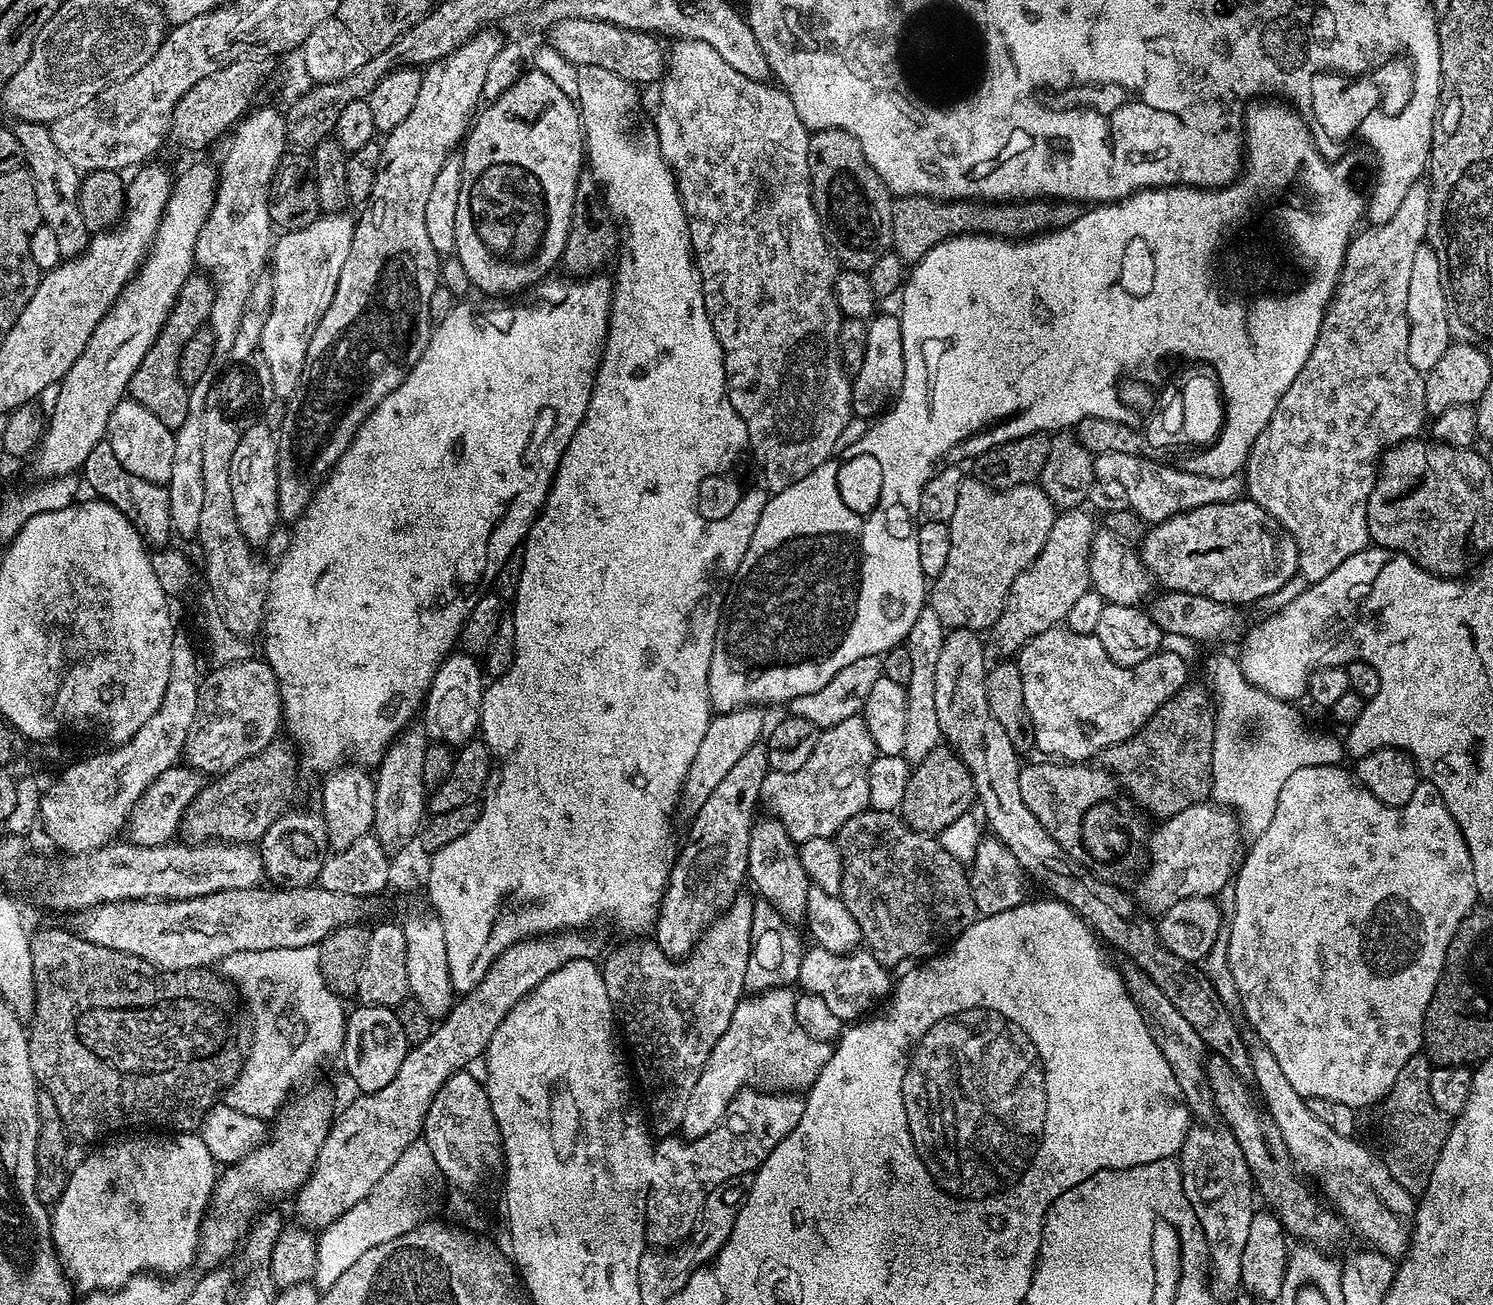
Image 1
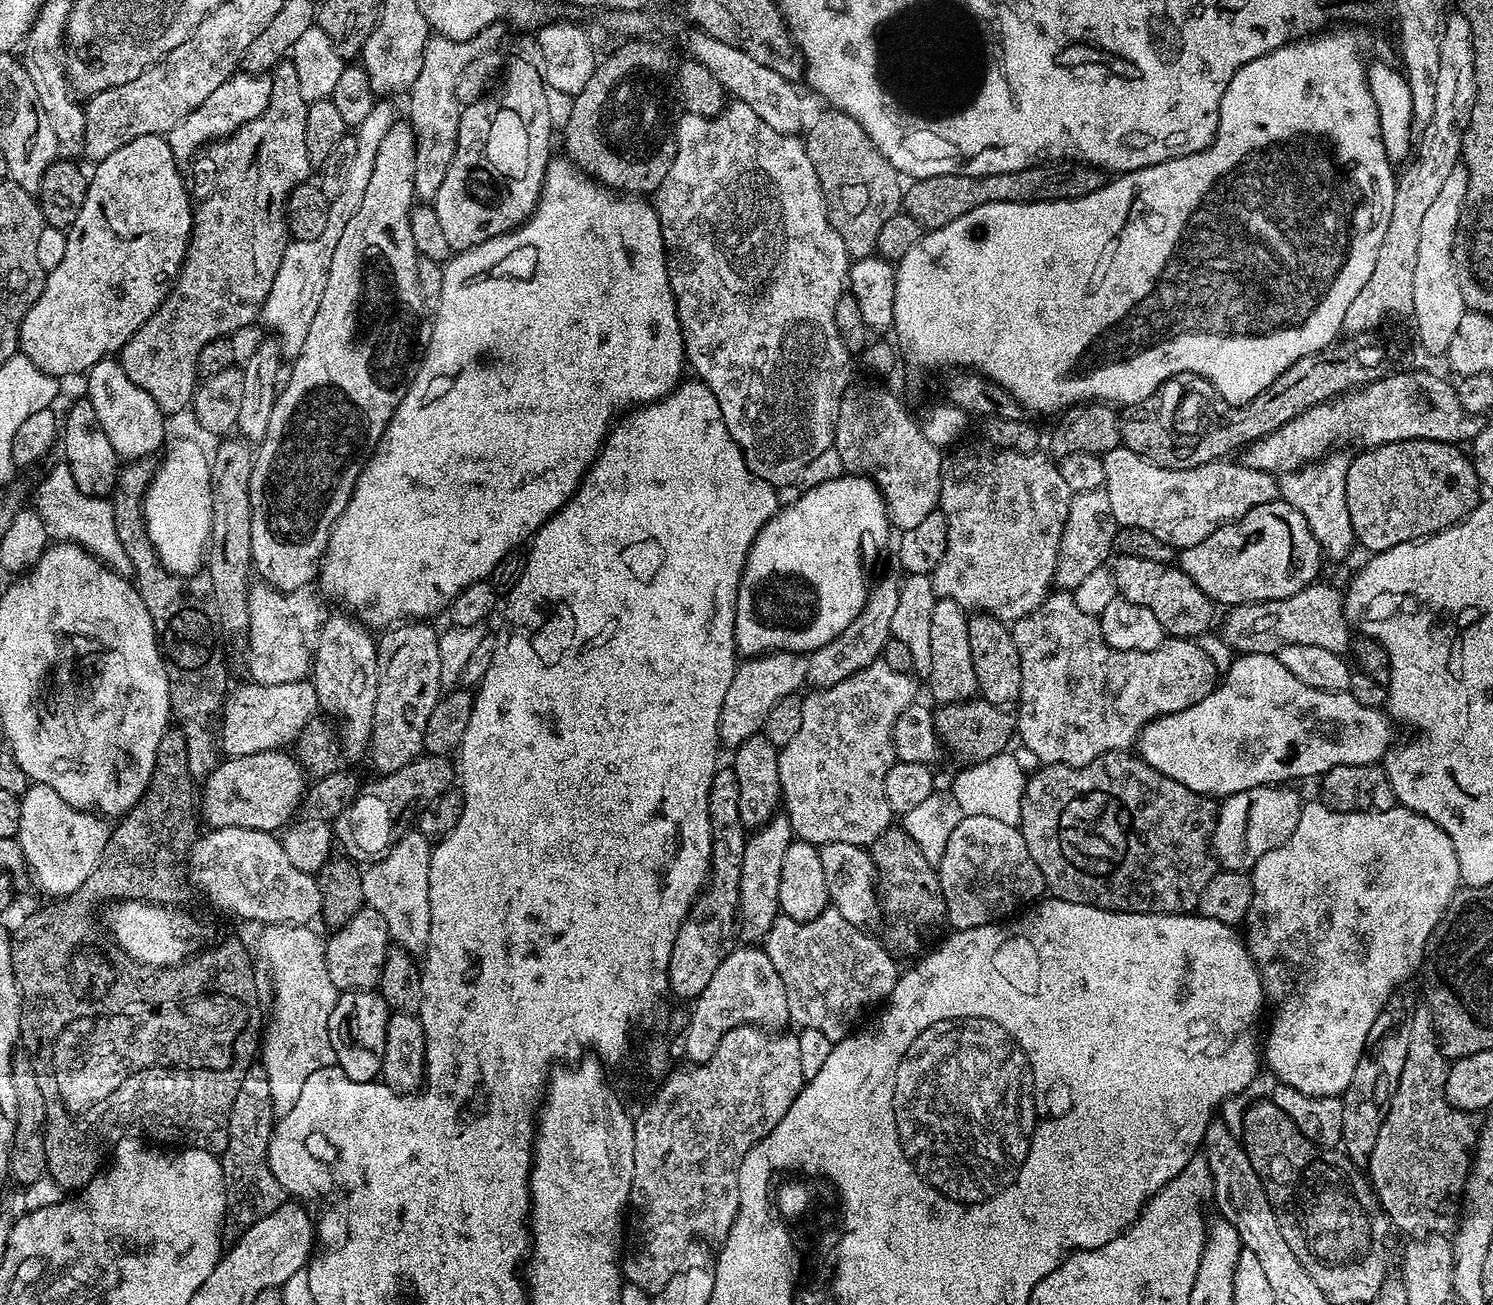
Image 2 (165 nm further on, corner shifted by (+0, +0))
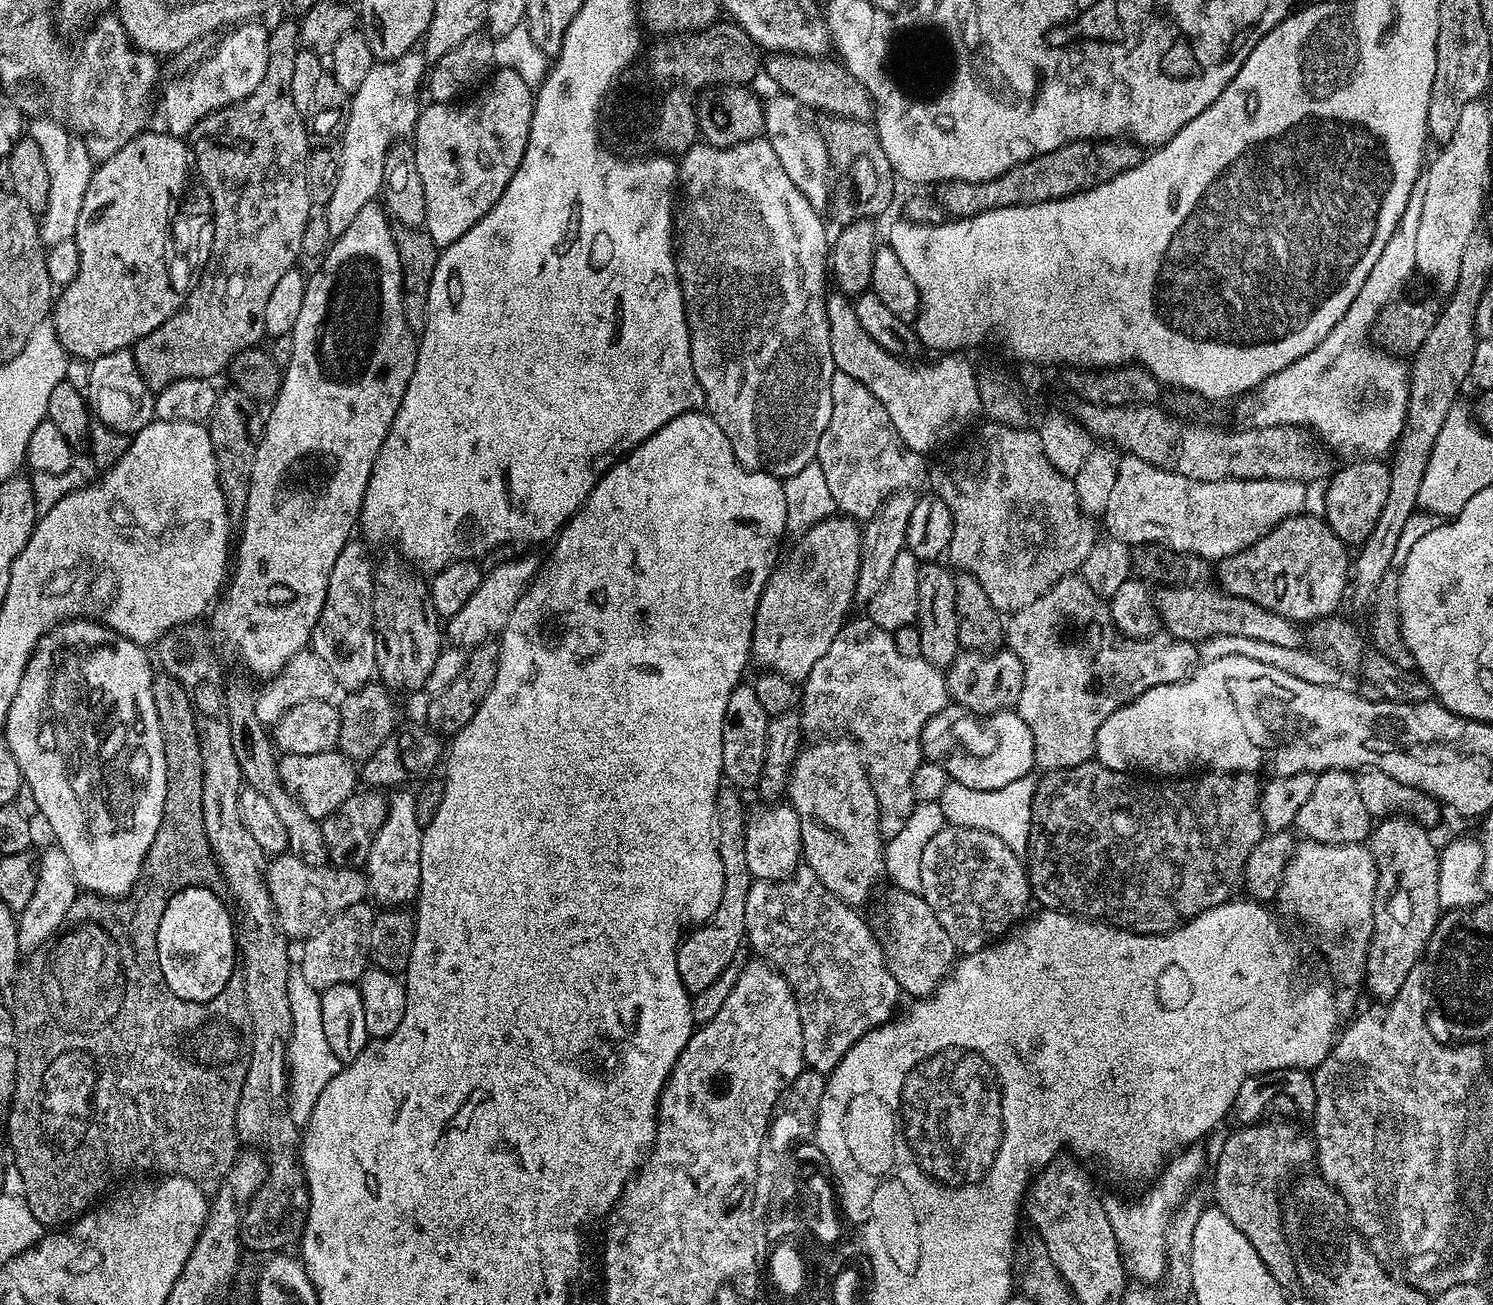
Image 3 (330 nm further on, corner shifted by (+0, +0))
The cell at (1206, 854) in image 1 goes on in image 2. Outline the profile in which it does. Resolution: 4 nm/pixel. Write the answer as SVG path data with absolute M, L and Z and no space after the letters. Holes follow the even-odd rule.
M1263 784L1223 797L1218 808L1216 827L1210 841L1215 859L1221 869L1230 872L1248 872L1270 850L1282 846L1298 824L1302 799L1290 786Z

